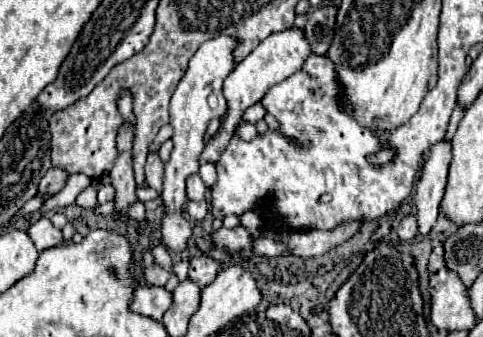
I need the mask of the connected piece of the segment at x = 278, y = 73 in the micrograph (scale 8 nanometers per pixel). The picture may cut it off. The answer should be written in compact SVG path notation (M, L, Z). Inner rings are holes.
M290 28L290 30L284 30L284 32L270 34L240 64L236 64L236 68L224 80L224 98L228 102L228 112L226 112L226 116L222 120L220 132L208 142L208 145L206 144L200 156L200 165L206 162L216 163L218 161L220 154L222 154L228 145L228 140L234 136L238 124L242 122L244 112L250 106L254 106L256 102L260 102L274 84L278 84L278 82L290 78L292 74L296 74L302 68L302 64L304 64L304 60L308 56L310 56L310 46L304 40L302 30Z

